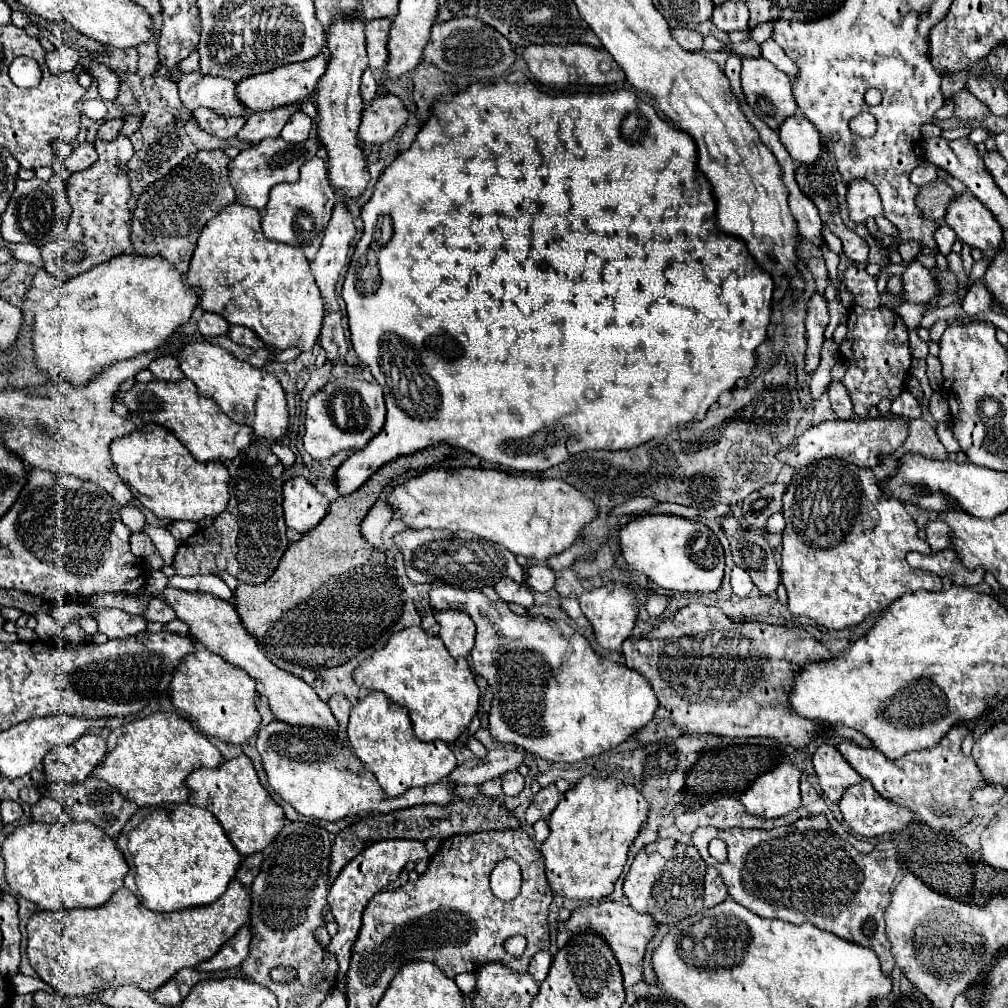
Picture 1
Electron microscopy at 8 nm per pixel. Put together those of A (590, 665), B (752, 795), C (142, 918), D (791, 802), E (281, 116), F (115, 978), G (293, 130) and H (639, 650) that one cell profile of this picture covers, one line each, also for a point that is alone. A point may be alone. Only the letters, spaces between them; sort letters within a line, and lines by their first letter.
A
B D
C F
E
G
H

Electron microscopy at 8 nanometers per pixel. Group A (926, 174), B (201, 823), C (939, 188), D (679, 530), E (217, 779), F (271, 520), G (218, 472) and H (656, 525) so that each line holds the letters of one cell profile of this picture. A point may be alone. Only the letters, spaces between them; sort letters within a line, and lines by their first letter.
A
B
C
D H
E
F
G

